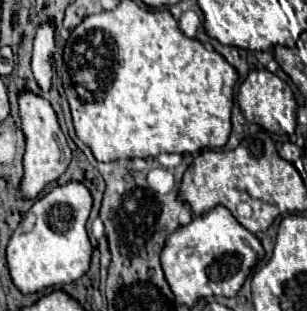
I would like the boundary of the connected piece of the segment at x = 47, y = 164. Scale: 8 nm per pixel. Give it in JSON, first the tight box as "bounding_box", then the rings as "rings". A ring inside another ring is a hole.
{"bounding_box":[19,92,71,200],"rings":[[[23,92],[19,96],[19,114],[21,114],[21,126],[23,126],[23,134],[27,138],[27,148],[25,148],[25,158],[23,158],[23,180],[19,184],[19,196],[23,200],[31,200],[37,198],[39,192],[55,182],[69,166],[71,162],[71,148],[67,144],[65,134],[59,128],[57,122],[57,114],[51,108],[51,104],[41,98],[35,96],[31,92]]]}

